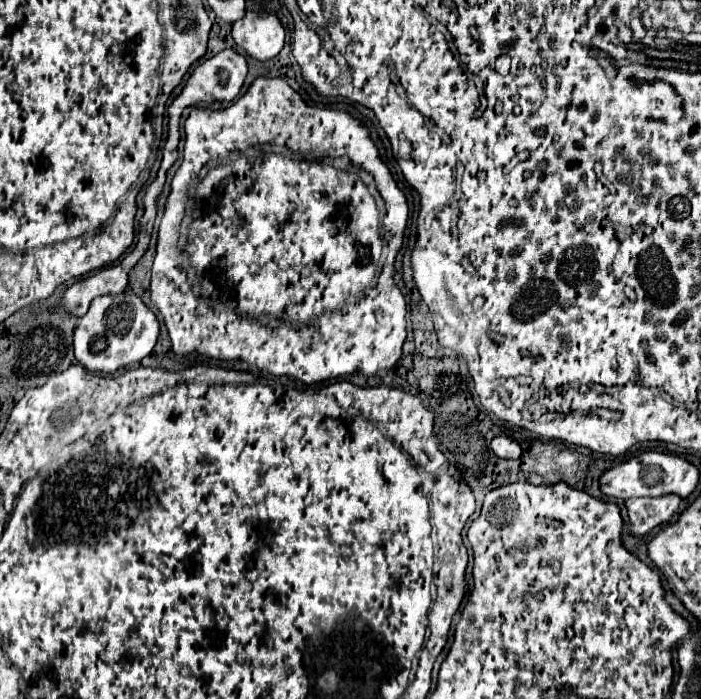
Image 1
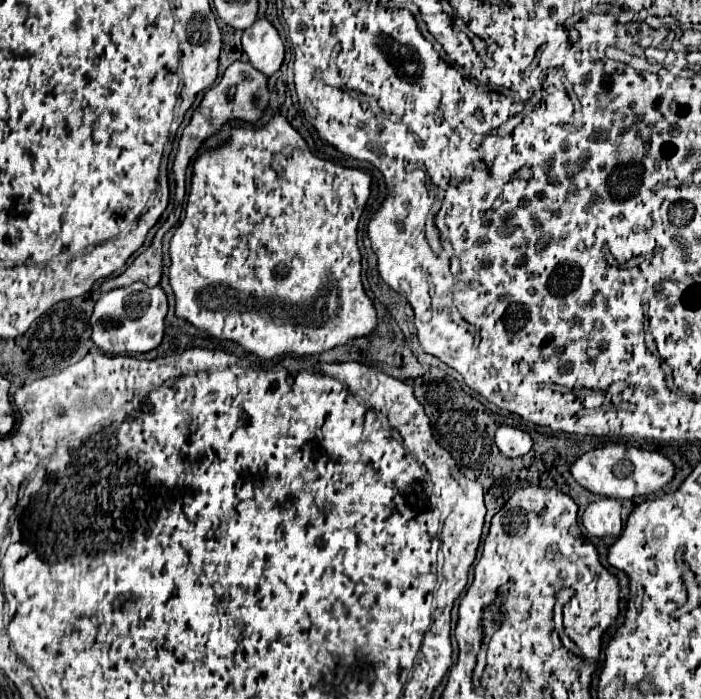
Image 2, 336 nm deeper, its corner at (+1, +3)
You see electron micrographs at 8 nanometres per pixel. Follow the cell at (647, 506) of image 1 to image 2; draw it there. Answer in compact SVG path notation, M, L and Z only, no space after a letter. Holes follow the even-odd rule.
M602 497L587 505L583 513L585 529L595 537L618 537L622 532L621 501Z

